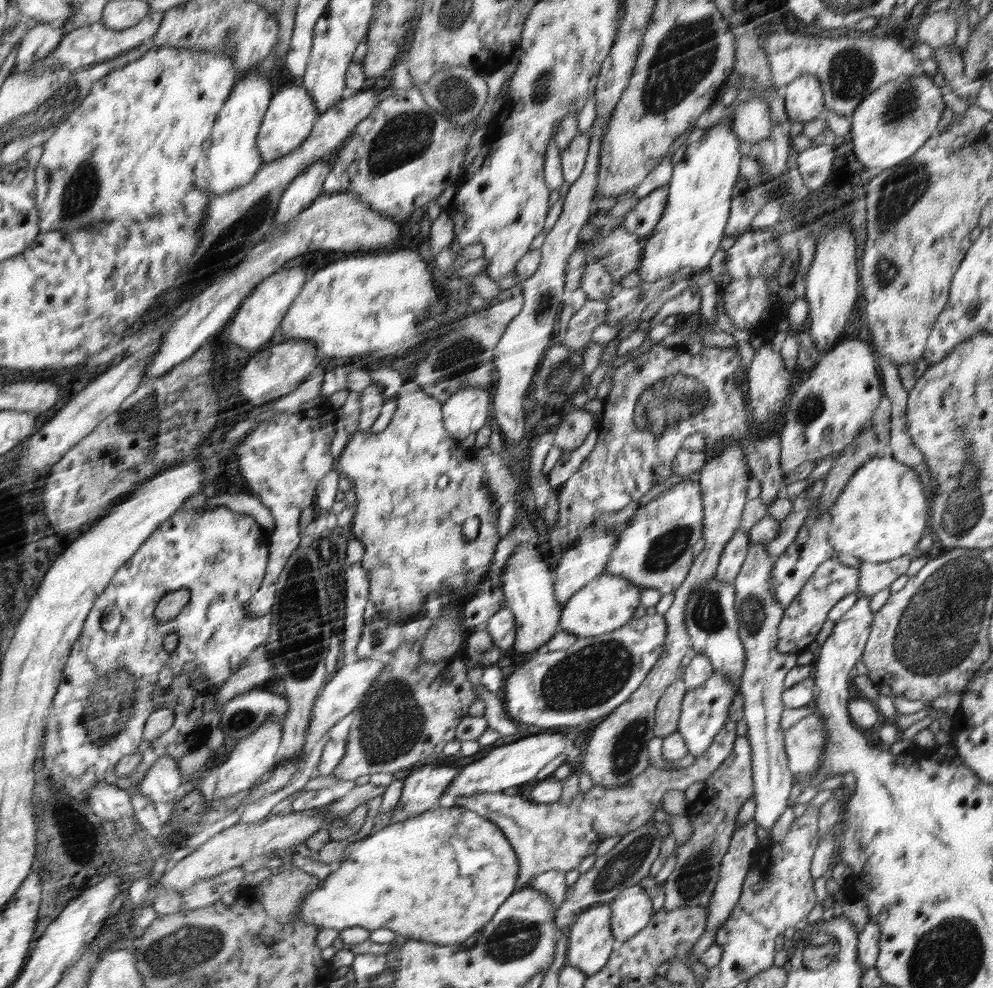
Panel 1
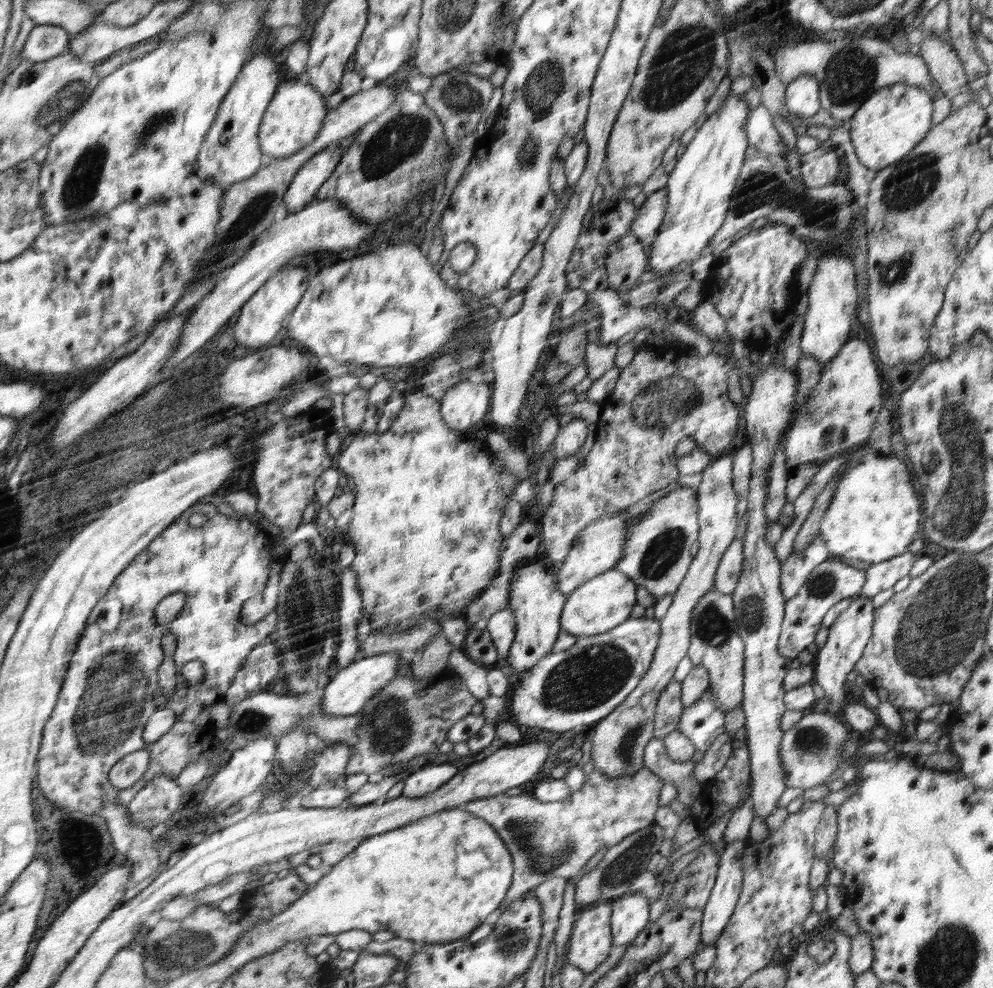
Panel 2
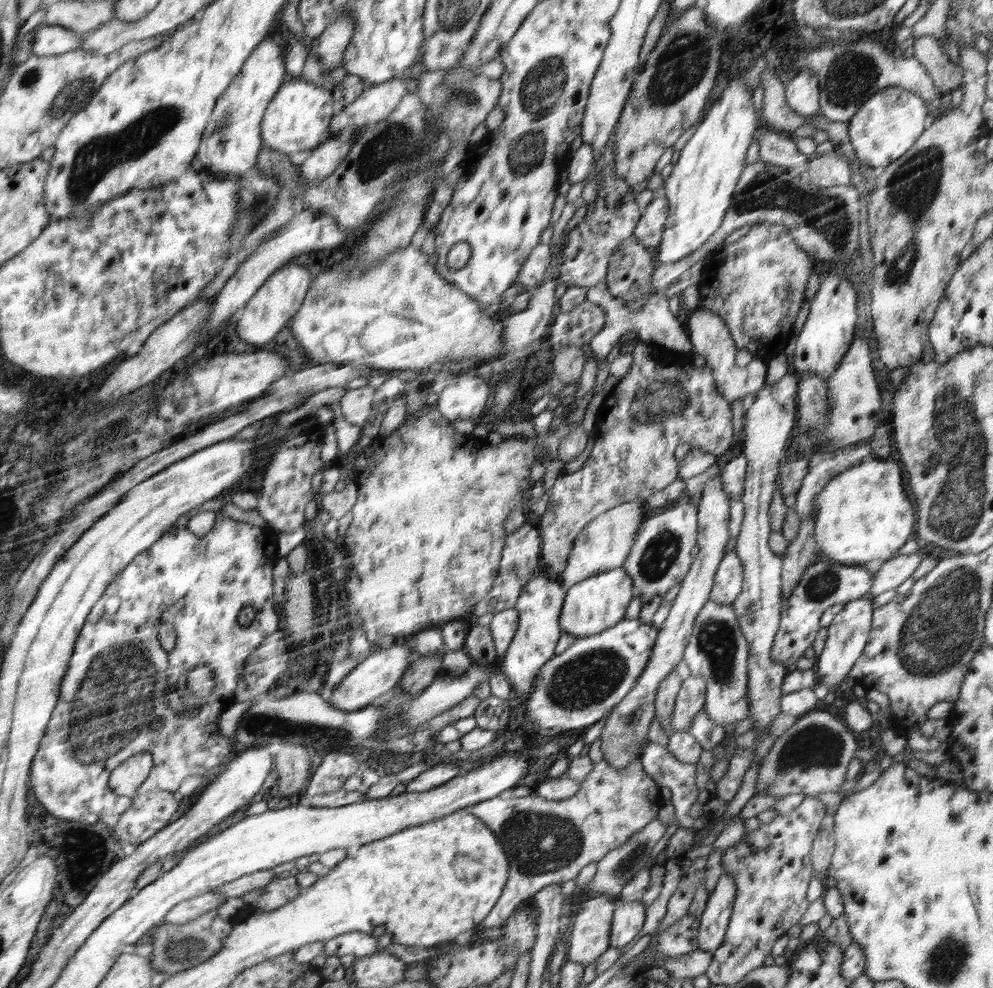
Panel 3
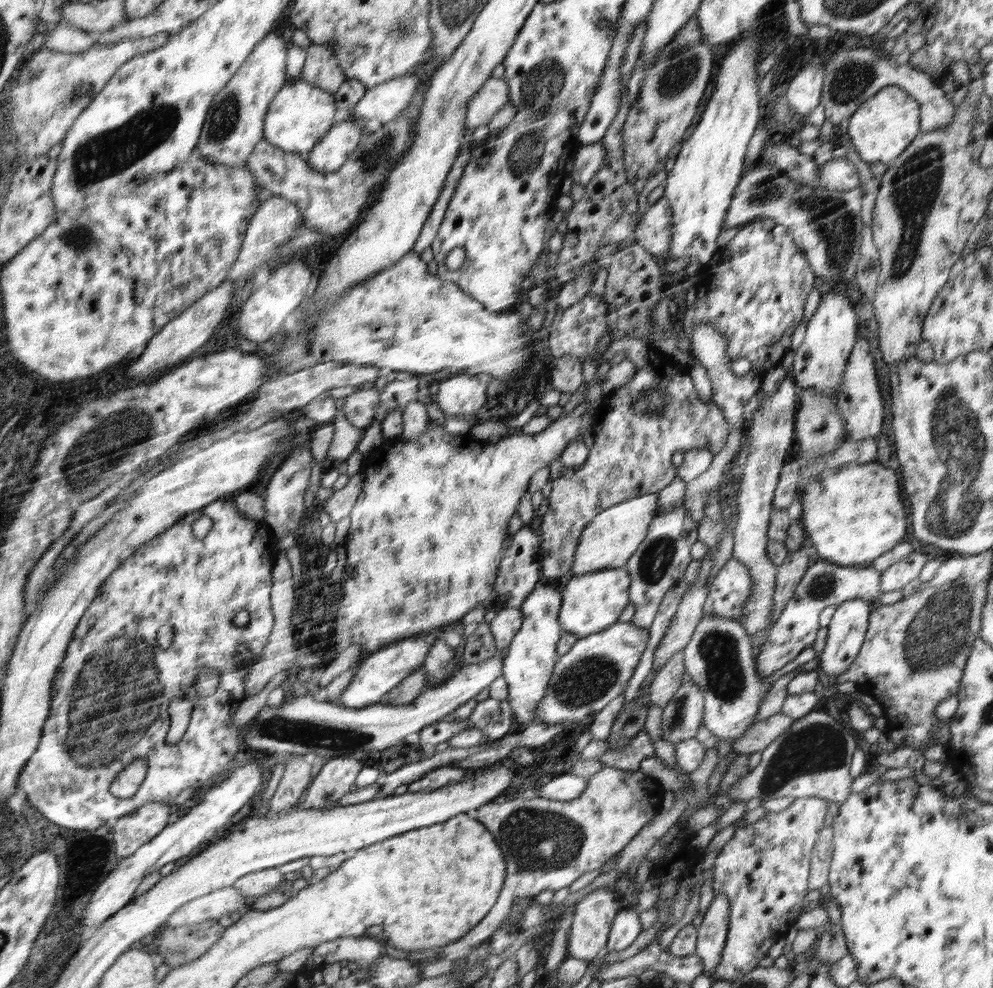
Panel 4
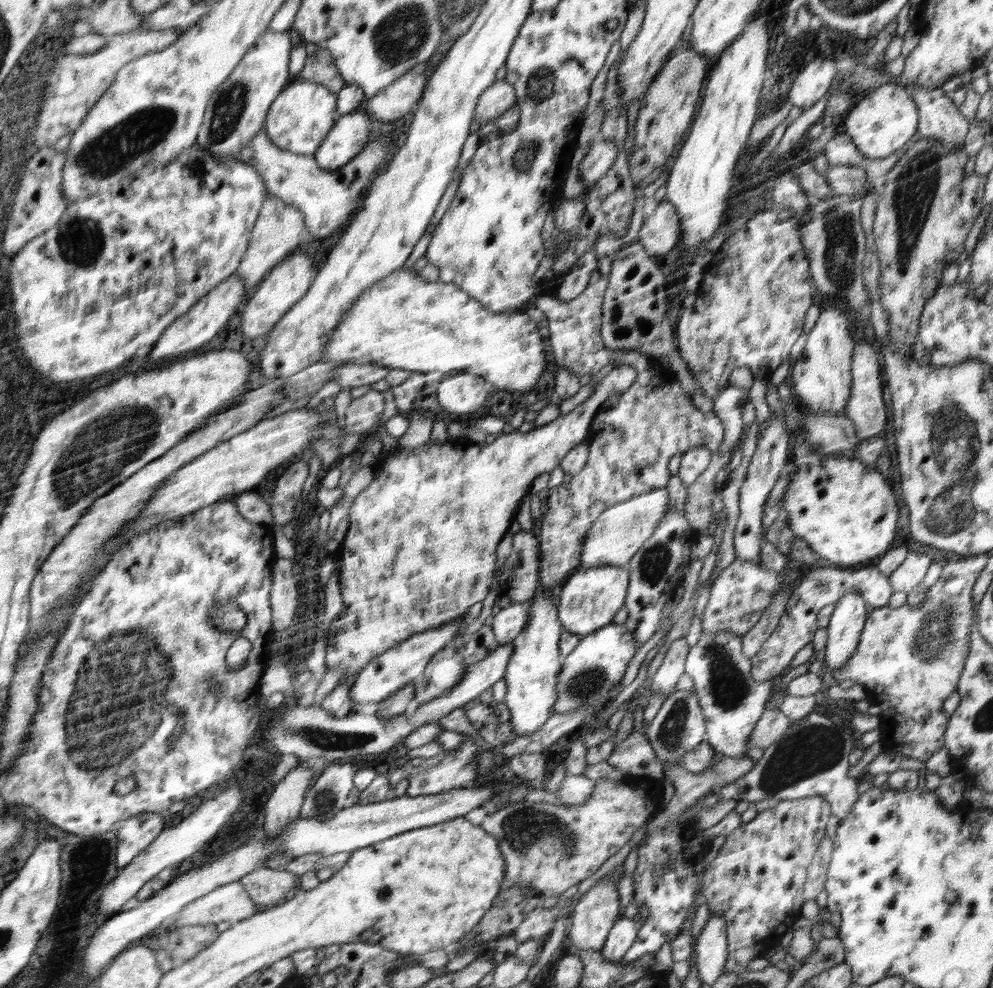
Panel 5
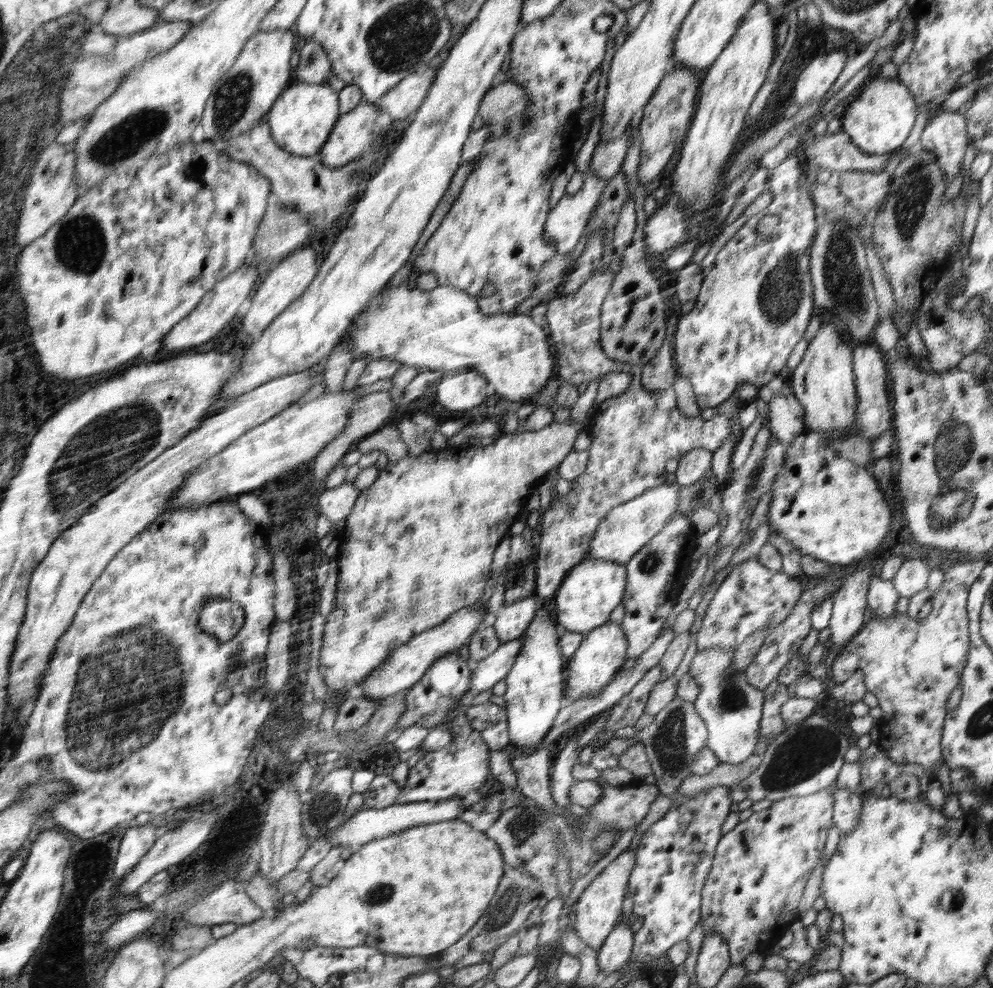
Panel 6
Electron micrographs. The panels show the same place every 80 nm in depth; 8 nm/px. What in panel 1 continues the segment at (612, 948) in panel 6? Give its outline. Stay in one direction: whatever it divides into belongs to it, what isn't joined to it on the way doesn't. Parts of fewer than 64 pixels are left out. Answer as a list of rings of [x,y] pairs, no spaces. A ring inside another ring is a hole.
[[[641,883],[626,888],[608,905],[612,907],[611,924],[616,949],[645,929],[654,914],[650,896],[644,892]]]

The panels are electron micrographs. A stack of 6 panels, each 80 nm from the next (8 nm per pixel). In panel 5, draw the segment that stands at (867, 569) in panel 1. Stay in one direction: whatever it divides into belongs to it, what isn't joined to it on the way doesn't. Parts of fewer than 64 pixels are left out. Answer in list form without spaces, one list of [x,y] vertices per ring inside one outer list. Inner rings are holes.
[[[907,554],[904,562],[888,577],[893,592],[912,592],[922,583],[931,564],[929,555]]]

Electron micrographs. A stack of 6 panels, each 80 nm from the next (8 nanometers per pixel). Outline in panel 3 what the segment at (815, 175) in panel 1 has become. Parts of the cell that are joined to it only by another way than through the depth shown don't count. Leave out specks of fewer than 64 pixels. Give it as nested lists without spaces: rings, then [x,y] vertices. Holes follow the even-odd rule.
[[[836,151],[832,156],[818,156],[808,162],[809,180],[821,187],[851,184],[851,166],[847,157]]]

